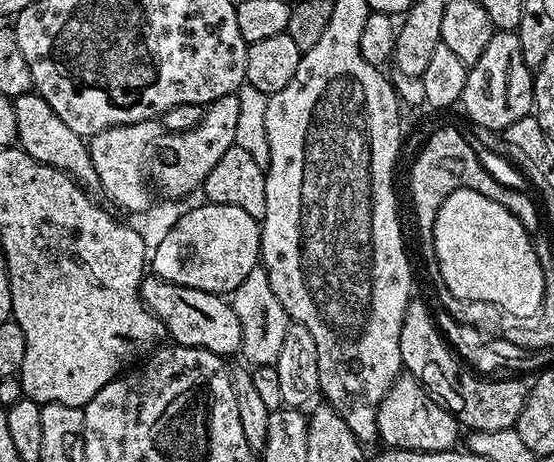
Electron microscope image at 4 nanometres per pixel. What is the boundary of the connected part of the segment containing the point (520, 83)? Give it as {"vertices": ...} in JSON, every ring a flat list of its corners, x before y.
{"vertices":[[495,31,484,54,475,64,469,65,460,108,470,115,472,123,494,134,500,134,512,126,512,122,531,115,534,108,534,76,524,62,522,40,517,31]]}

